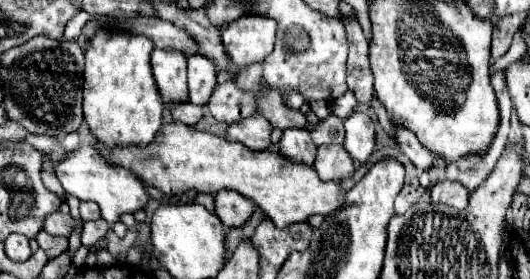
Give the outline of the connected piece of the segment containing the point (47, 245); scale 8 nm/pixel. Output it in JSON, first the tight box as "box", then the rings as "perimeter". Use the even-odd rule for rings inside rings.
{"box":[36,230,68,258],"perimeter":[[[44,230],[36,236],[36,242],[38,242],[38,246],[40,246],[50,258],[56,258],[58,254],[62,254],[62,252],[68,248],[68,238],[64,238],[64,236],[50,236],[50,234],[46,234]]]}

